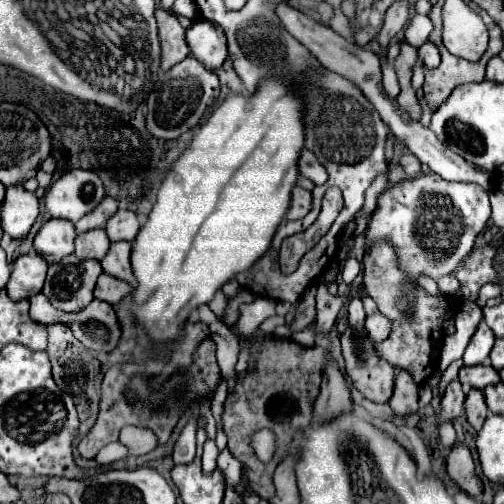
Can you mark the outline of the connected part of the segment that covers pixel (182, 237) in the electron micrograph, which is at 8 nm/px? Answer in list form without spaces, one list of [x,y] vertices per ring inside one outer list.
[[[264,79],[264,83],[260,83],[256,95],[244,97],[244,95],[228,95],[228,99],[212,111],[210,119],[206,121],[206,125],[202,125],[198,129],[198,133],[194,135],[190,147],[184,151],[184,155],[180,155],[180,159],[174,163],[172,171],[164,177],[158,195],[156,195],[156,203],[148,215],[146,225],[140,229],[138,237],[136,237],[136,245],[132,249],[132,269],[134,275],[138,279],[138,287],[136,287],[136,305],[134,305],[134,315],[140,321],[142,327],[146,327],[146,335],[152,343],[160,343],[160,341],[174,341],[180,337],[182,329],[180,325],[190,317],[192,309],[208,303],[214,293],[236,273],[246,271],[248,267],[252,267],[252,263],[264,255],[264,251],[268,249],[268,243],[272,241],[272,235],[276,233],[276,227],[280,225],[280,221],[284,219],[284,211],[288,211],[288,199],[292,193],[292,187],[296,185],[296,155],[300,155],[300,149],[304,145],[304,131],[300,131],[300,119],[296,115],[296,99],[292,99],[292,87],[288,87],[286,81],[280,79]]]

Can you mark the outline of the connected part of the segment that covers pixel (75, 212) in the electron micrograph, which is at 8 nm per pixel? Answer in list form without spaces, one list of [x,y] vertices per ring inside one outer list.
[[[74,169],[64,173],[54,185],[48,187],[44,205],[52,217],[76,223],[80,217],[96,209],[104,195],[104,185],[94,171]]]

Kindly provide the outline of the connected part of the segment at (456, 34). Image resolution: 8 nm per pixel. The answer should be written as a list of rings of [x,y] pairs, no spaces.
[[[466,11],[466,13],[468,13],[468,23],[460,23],[460,15],[458,15],[456,27],[442,27],[442,43],[444,43],[444,47],[450,49],[450,53],[464,57],[468,61],[476,61],[482,57],[482,53],[488,47],[488,29],[482,23],[480,15],[476,15],[474,11]]]

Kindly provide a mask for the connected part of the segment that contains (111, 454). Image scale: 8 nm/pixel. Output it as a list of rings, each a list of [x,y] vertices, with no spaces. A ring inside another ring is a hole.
[[[114,441],[114,443],[110,443],[108,447],[104,447],[104,449],[96,455],[96,461],[100,461],[100,463],[110,463],[110,461],[126,459],[126,455],[128,455],[128,447],[122,445],[120,441]]]

